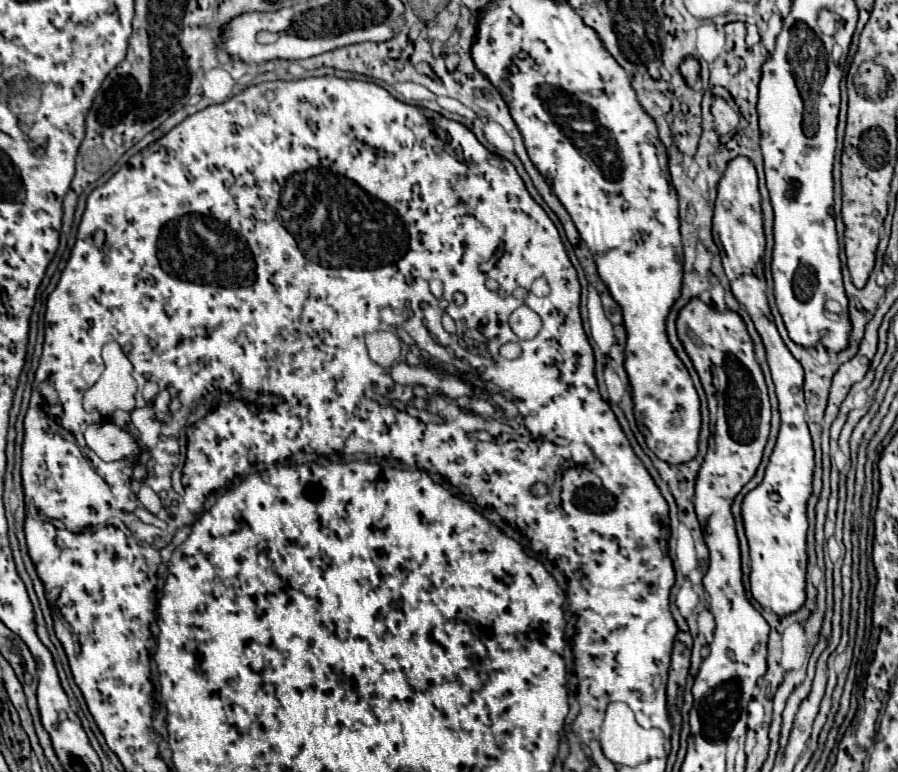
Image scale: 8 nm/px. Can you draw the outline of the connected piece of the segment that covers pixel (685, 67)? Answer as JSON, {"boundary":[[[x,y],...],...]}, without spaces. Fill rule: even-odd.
{"boundary":[[[695,57],[686,58],[680,65],[680,72],[687,85],[693,87],[699,81],[699,61]]]}

